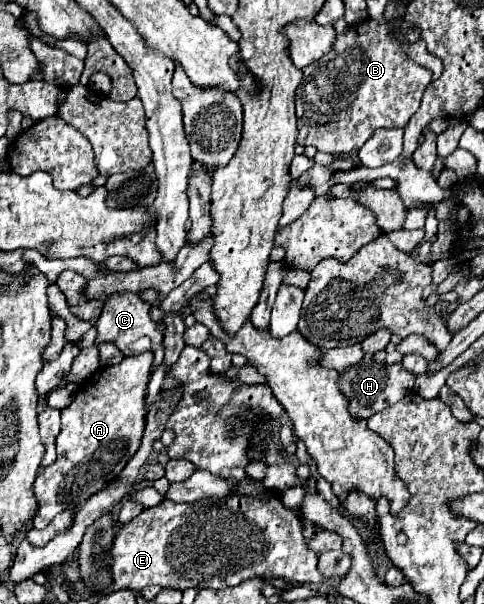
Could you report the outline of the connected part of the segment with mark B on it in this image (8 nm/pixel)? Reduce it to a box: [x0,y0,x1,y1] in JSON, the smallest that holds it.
[297,20,431,154]

